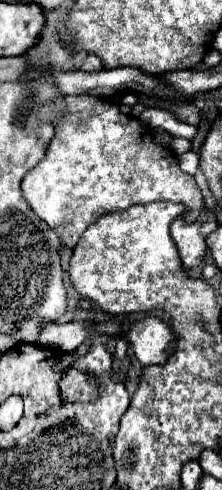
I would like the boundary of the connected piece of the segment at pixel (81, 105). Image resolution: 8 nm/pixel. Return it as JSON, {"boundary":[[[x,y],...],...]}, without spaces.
{"boundary":[[[66,95],[64,101],[68,103],[64,115],[56,115],[56,105],[54,105],[52,101],[46,101],[46,103],[40,105],[40,113],[38,113],[40,119],[42,119],[42,121],[50,121],[50,123],[54,123],[54,139],[50,141],[50,149],[46,151],[44,159],[42,159],[42,161],[40,161],[40,163],[38,163],[38,165],[36,165],[36,167],[34,167],[24,179],[22,179],[22,193],[24,193],[24,199],[30,203],[32,211],[34,211],[42,221],[48,223],[48,227],[52,227],[52,229],[56,229],[56,231],[60,233],[62,245],[66,245],[66,247],[74,247],[74,245],[78,243],[80,235],[84,233],[84,229],[86,229],[88,225],[92,225],[100,215],[110,213],[110,211],[128,209],[128,207],[134,205],[134,203],[150,203],[150,201],[174,201],[174,203],[184,203],[184,205],[186,205],[186,213],[184,213],[182,217],[186,217],[186,221],[194,221],[194,219],[198,217],[198,213],[200,213],[200,209],[202,209],[202,205],[204,205],[204,197],[202,197],[200,189],[196,187],[194,177],[192,177],[192,175],[186,175],[186,173],[180,169],[178,159],[172,155],[170,149],[166,149],[166,147],[154,143],[150,131],[148,131],[148,129],[146,129],[136,117],[128,117],[128,115],[120,113],[118,105],[108,103],[106,99],[100,99],[100,97],[92,97],[92,95]]]}

